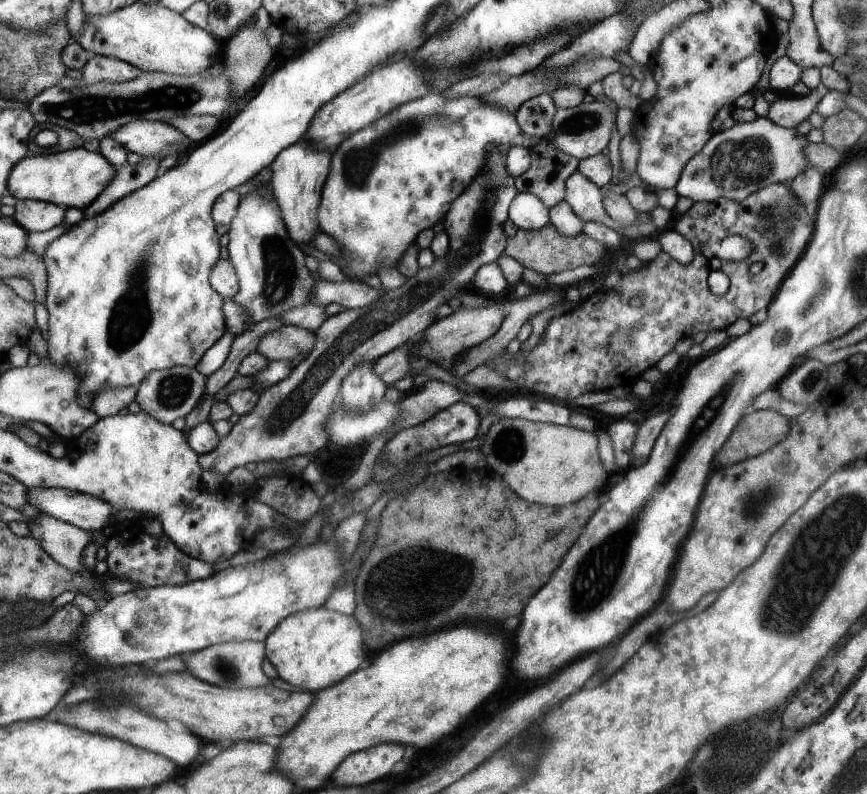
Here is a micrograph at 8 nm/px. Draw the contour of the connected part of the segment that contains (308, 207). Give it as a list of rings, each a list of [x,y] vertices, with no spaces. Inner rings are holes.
[[[302,138],[283,149],[267,167],[269,170],[268,186],[279,203],[282,221],[287,227],[287,234],[297,244],[307,244],[317,230],[316,216],[319,206],[319,194],[325,186],[330,172],[331,152],[310,146]]]

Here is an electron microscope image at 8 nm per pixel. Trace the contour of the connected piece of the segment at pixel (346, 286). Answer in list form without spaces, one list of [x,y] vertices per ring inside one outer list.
[[[347,278],[343,282],[321,280],[312,289],[311,303],[326,306],[336,302],[345,309],[356,309],[377,301],[384,292],[383,287],[376,290],[361,281]]]

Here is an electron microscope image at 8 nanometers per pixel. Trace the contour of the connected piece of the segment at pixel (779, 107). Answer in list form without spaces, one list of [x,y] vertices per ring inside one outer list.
[[[821,83],[803,96],[783,94],[771,101],[766,117],[777,126],[794,129],[803,119],[814,112],[816,102],[829,90]]]

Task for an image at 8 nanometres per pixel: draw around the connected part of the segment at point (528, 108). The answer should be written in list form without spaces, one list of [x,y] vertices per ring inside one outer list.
[[[541,93],[522,102],[516,108],[516,121],[523,133],[543,139],[552,126],[556,109],[551,97],[547,93]]]

